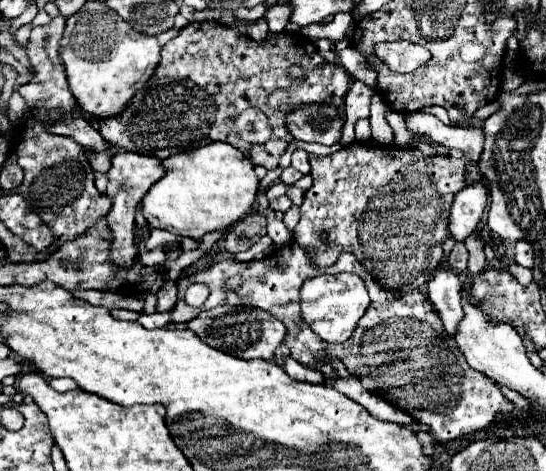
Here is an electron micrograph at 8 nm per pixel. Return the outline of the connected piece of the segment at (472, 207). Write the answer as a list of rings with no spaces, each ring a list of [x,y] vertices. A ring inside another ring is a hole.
[[[478,180],[456,194],[448,218],[450,222],[448,230],[456,242],[466,240],[474,232],[484,214],[486,202],[488,202],[488,190],[484,180]]]

